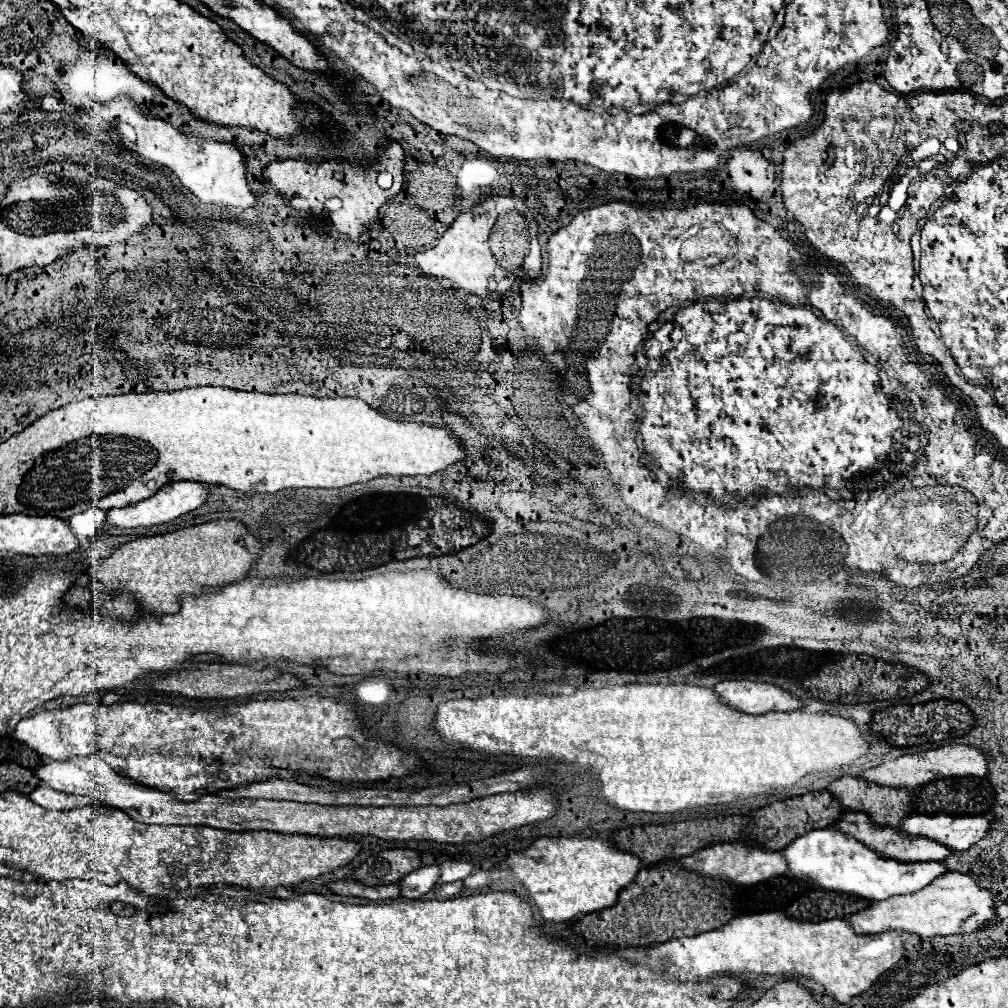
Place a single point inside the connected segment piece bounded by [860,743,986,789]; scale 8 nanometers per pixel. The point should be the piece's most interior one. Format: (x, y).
(953, 760)

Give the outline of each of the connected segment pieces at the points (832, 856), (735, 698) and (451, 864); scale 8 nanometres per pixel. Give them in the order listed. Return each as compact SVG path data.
M830 827L816 829L796 837L782 851L782 855L788 863L788 871L786 871L788 877L816 889L846 893L868 901L880 901L892 895L920 891L928 883L932 883L932 879L936 879L946 871L942 863L900 863L894 859L884 859L876 855L872 849L868 849L866 845L862 845L860 841L846 837L844 833Z
M720 681L714 691L724 703L728 703L728 707L748 715L764 715L768 711L796 711L802 707L802 701L768 683Z
M444 861L440 865L440 881L438 881L438 885L448 883L448 881L466 879L474 871L476 865L478 865L476 861Z

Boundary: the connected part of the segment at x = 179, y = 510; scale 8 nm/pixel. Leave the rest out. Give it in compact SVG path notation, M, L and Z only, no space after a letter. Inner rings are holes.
M168 483L164 485L156 495L132 503L128 507L118 507L118 509L108 509L106 511L106 521L114 527L124 527L124 529L134 529L134 527L154 527L154 525L162 525L168 523L192 509L198 509L204 501L206 501L206 493L208 487L204 487L202 483Z

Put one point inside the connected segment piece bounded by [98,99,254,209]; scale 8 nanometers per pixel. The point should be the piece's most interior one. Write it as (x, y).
(214, 172)

